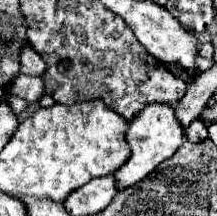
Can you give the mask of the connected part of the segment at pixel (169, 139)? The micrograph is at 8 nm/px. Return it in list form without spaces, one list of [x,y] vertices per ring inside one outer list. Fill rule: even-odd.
[[[148,104],[148,108],[142,108],[128,124],[128,132],[126,132],[126,140],[132,148],[132,156],[130,160],[114,174],[116,176],[116,186],[128,188],[136,182],[140,182],[144,176],[148,176],[162,160],[170,158],[186,140],[184,136],[184,128],[182,124],[178,124],[176,120],[176,112],[174,106],[168,104]]]

